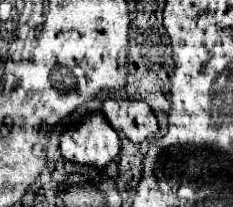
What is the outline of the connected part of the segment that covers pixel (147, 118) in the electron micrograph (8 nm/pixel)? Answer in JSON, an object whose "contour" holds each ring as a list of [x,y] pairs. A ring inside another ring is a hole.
{"contour":[[[106,98],[102,110],[112,128],[132,142],[146,142],[158,132],[156,116],[144,100]]]}

